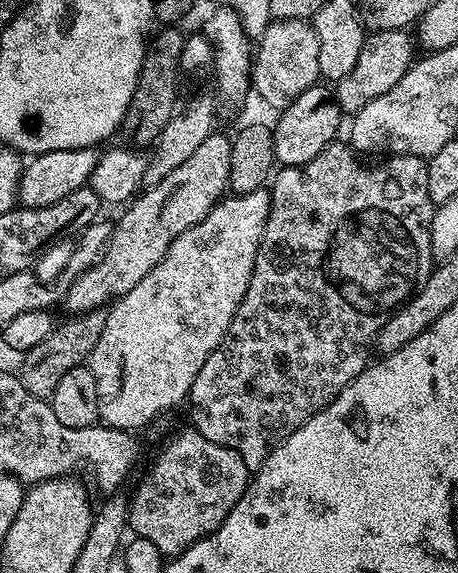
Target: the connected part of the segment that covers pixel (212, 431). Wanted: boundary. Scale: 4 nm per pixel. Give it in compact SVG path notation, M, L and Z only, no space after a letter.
M335 141L329 143L309 166L282 167L273 176L272 186L269 188L270 212L264 225L260 249L256 253L248 293L244 293L244 301L240 301L228 333L224 333L220 345L210 354L208 361L204 361L204 369L196 373L196 381L192 381L188 404L190 403L190 419L194 422L191 423L193 430L208 437L208 441L216 441L237 451L252 473L262 468L264 461L279 443L285 441L297 427L308 422L317 411L326 408L368 366L372 359L370 350L375 350L378 332L382 330L390 314L415 294L424 285L424 281L428 281L436 266L430 232L436 204L428 197L427 160L420 155L391 155L378 161L383 163L378 163L375 167L365 167L357 158L361 159L345 142Z

